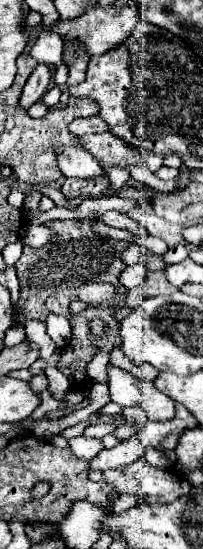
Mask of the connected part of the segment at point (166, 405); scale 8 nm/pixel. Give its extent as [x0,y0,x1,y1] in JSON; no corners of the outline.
[108,365,174,419]

